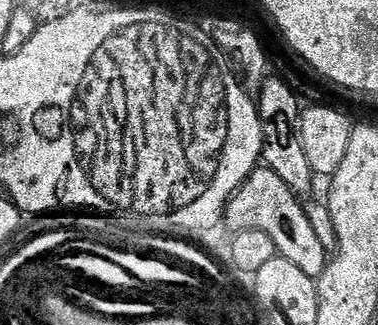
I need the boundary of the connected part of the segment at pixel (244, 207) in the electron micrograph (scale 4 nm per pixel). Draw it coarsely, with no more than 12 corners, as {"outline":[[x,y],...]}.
{"outline":[[256,168],[227,204],[231,232],[265,232],[276,255],[320,278],[321,248],[302,201]]}

